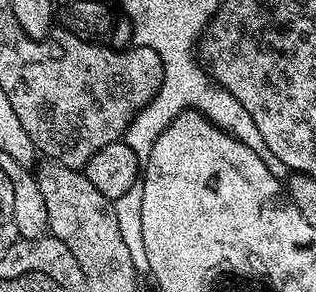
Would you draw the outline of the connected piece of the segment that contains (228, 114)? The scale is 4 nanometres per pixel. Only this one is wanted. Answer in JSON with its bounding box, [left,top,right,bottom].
[124,59,288,179]

